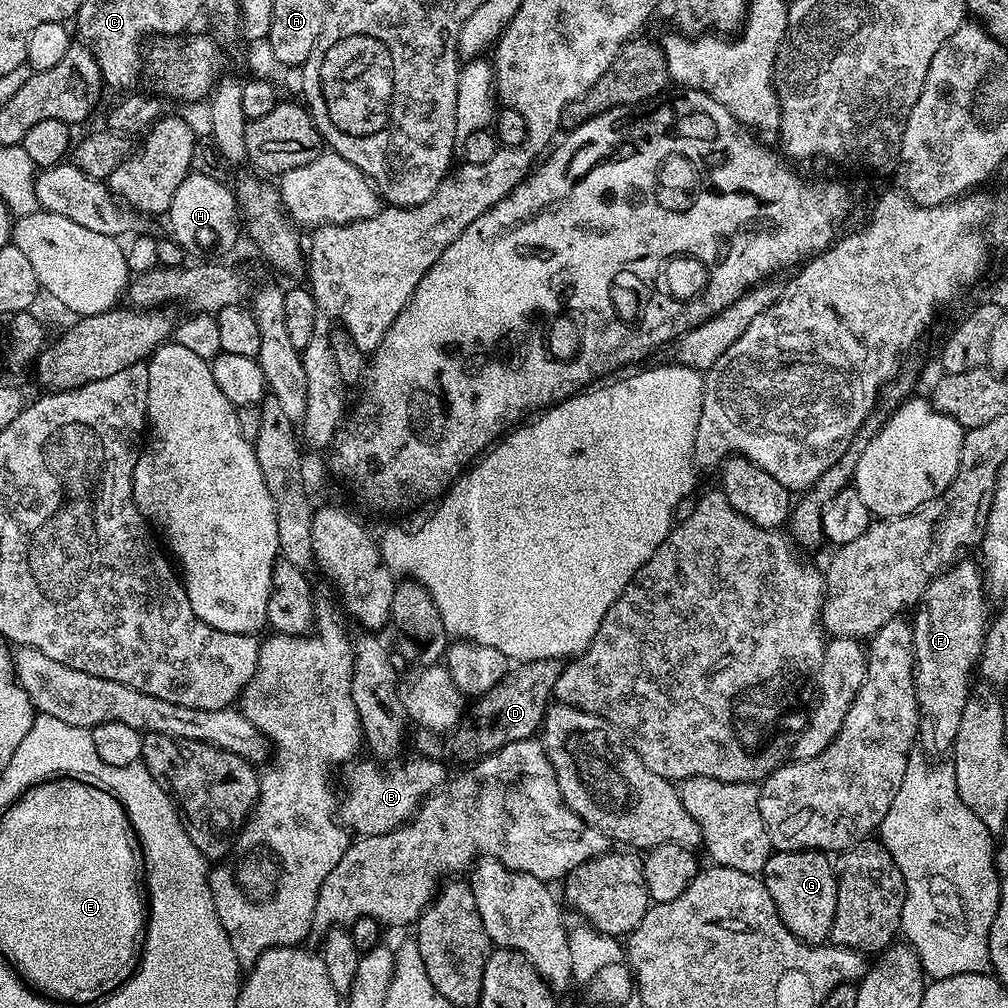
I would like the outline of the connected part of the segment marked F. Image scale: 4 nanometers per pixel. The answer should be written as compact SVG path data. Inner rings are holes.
M957 562L932 579L930 586L924 591L923 600L915 609L916 620L912 624L912 648L916 659L916 667L912 669L912 681L916 705L920 711L918 744L932 758L939 757L936 756L939 752L947 753L956 743L962 710L970 695L968 683L972 680L972 672L974 676L974 669L979 665L980 655L984 653L984 638L990 627L990 612L988 616L988 608L984 605L985 577L977 565L975 568L972 564L964 563Z

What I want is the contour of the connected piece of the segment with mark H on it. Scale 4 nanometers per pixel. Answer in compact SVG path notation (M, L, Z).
M193 171L182 178L178 190L174 190L174 198L170 198L166 219L172 227L171 235L185 250L201 248L212 252L215 248L232 248L242 236L242 213L235 191L228 186L223 180Z

